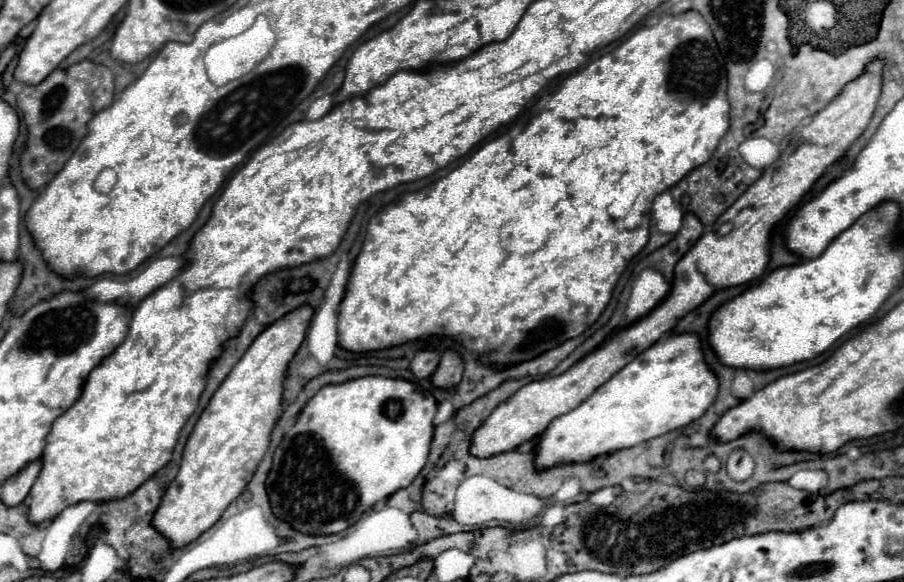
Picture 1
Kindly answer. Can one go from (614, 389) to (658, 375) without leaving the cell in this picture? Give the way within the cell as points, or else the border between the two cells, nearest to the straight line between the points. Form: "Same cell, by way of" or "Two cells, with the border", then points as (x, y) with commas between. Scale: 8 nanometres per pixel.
Same cell, by way of (619, 390)

